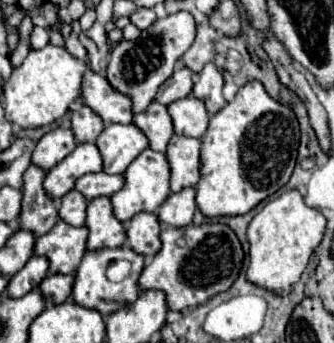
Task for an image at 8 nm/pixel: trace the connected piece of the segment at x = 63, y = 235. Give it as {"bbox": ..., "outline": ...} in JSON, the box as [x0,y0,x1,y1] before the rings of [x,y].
{"bbox":[35,220,87,274],"outline":[[[59,220],[43,238],[37,238],[35,252],[49,258],[49,270],[57,274],[73,274],[87,250],[87,228],[67,226]]]}

